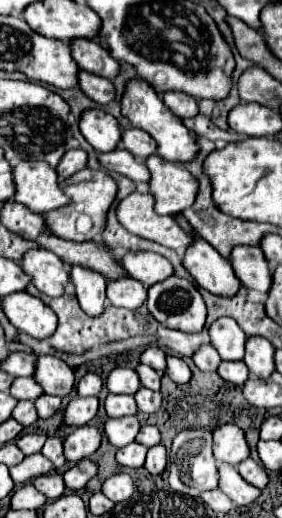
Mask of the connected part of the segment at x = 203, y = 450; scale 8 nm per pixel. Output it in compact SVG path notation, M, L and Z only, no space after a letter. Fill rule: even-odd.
M183 430L175 436L169 452L169 484L177 492L187 496L199 496L205 490L217 488L217 464L211 452L211 432L209 430Z

